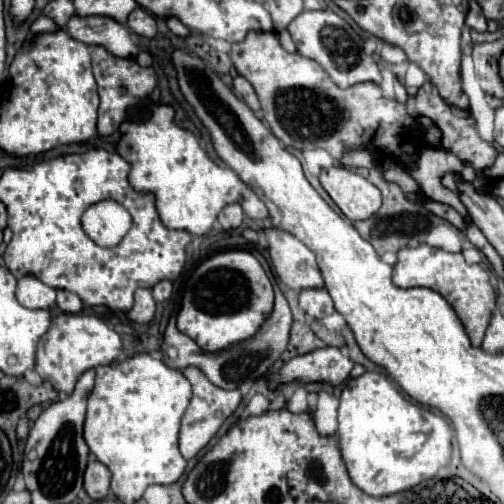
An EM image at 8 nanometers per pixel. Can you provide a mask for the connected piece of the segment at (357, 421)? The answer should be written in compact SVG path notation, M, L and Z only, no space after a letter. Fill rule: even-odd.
M365 372L363 376L349 378L343 384L337 436L339 436L339 450L351 480L371 496L389 496L395 492L403 492L407 488L417 486L423 480L433 478L439 472L439 468L449 464L453 448L451 444L453 430L449 422L441 414L431 412L425 406L415 406L381 372Z

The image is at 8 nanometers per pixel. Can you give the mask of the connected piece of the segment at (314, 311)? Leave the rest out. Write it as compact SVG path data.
M307 288L299 292L299 306L307 312L309 318L321 320L323 316L333 312L333 300L327 288Z

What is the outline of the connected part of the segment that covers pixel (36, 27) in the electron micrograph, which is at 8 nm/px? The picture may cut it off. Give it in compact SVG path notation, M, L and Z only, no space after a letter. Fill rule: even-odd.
M39 16L33 24L31 24L31 32L33 34L37 34L37 32L53 32L53 30L57 30L59 26L51 20L51 18L47 18L47 16Z

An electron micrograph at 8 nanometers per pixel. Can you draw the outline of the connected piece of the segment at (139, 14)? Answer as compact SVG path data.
M135 8L129 16L129 28L145 38L153 38L157 34L157 20L153 14L149 14L145 8Z

